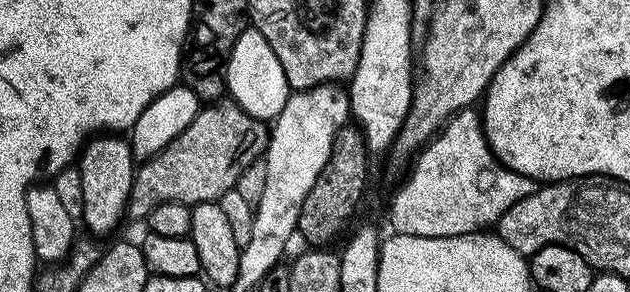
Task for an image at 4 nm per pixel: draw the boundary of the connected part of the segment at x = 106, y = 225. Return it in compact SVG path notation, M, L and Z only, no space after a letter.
M98 137L83 150L80 170L83 179L84 211L81 222L94 235L110 235L127 218L136 174L134 148L122 137Z

